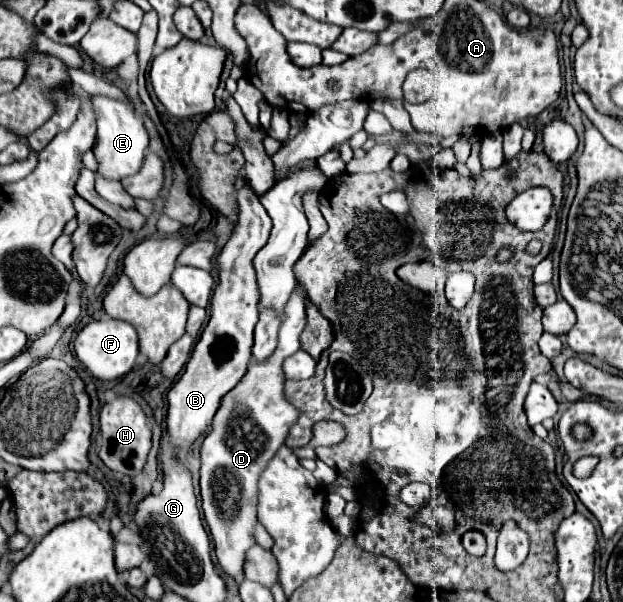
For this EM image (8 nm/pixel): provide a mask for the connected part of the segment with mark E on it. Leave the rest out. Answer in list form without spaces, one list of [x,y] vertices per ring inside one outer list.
[[[93,97],[93,105],[97,115],[97,143],[93,147],[93,153],[97,157],[97,173],[117,181],[135,175],[143,165],[145,149],[149,145],[149,135],[143,121],[123,101],[115,101],[109,97]]]

